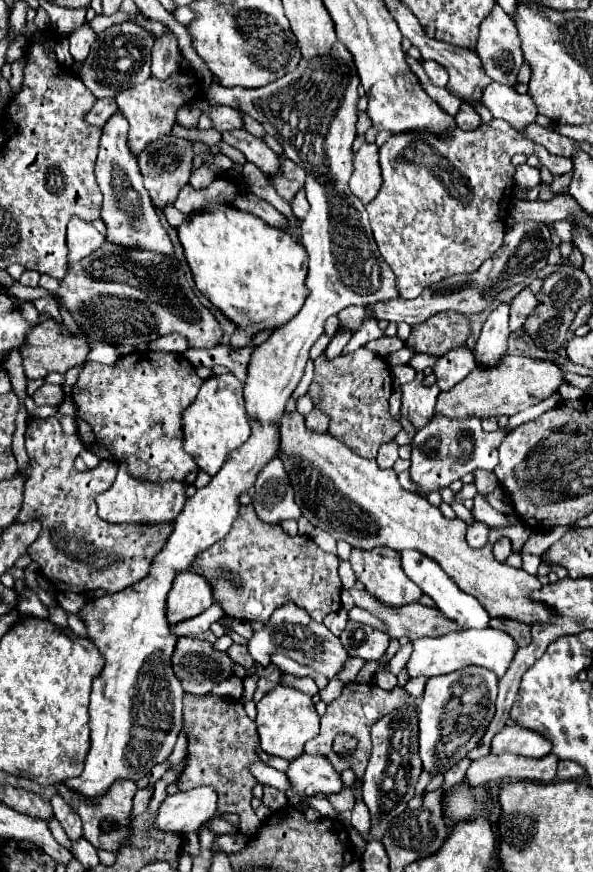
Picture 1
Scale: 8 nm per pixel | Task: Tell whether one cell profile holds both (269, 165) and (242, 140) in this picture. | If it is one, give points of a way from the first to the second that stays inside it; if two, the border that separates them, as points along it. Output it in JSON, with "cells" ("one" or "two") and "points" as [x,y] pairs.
{"cells":"one","points":[[251,153]]}

